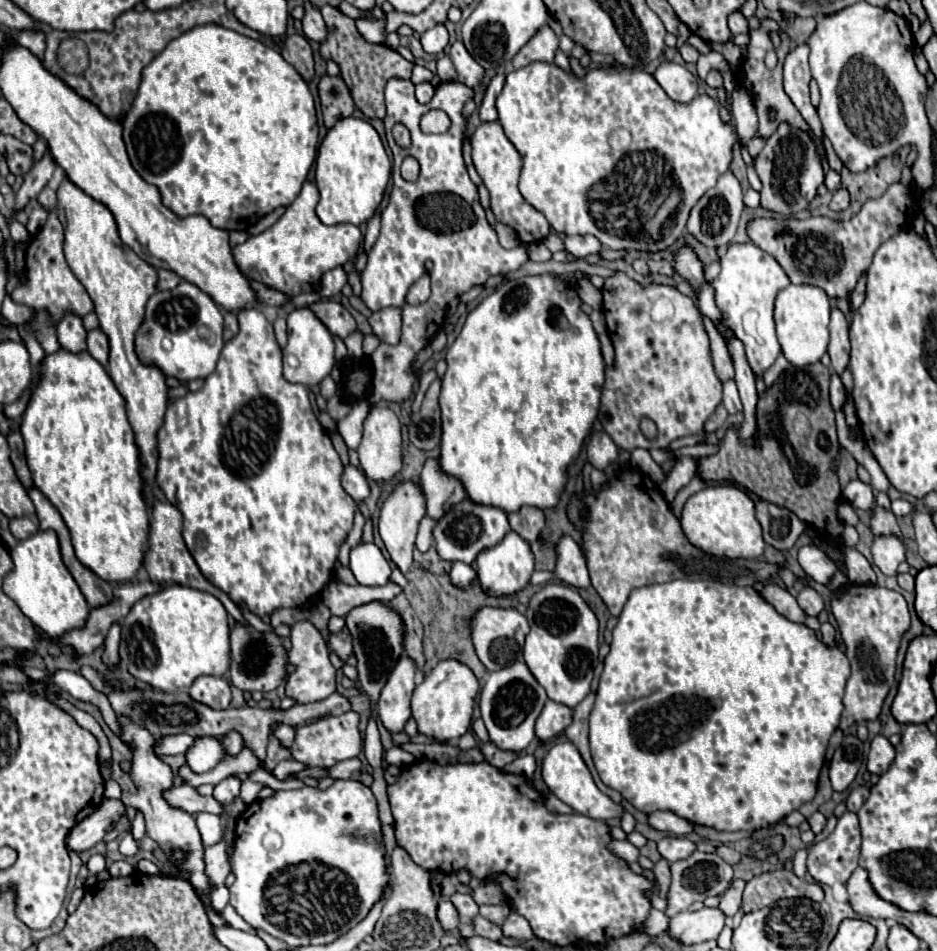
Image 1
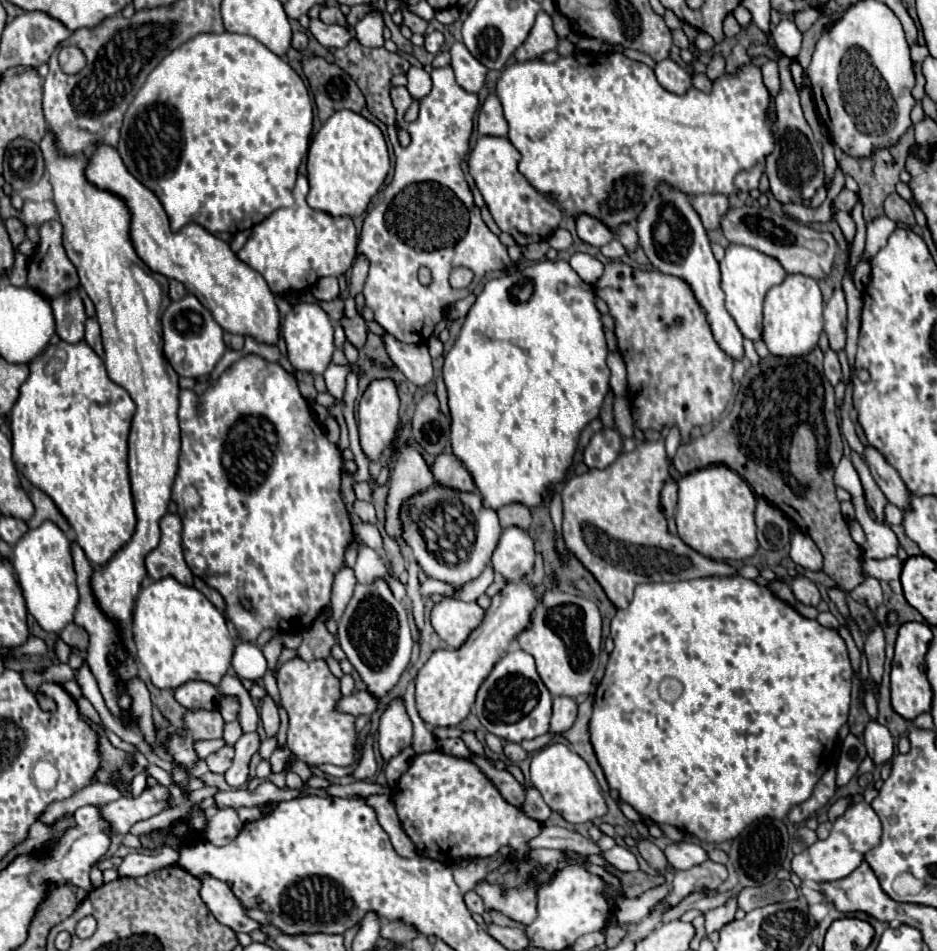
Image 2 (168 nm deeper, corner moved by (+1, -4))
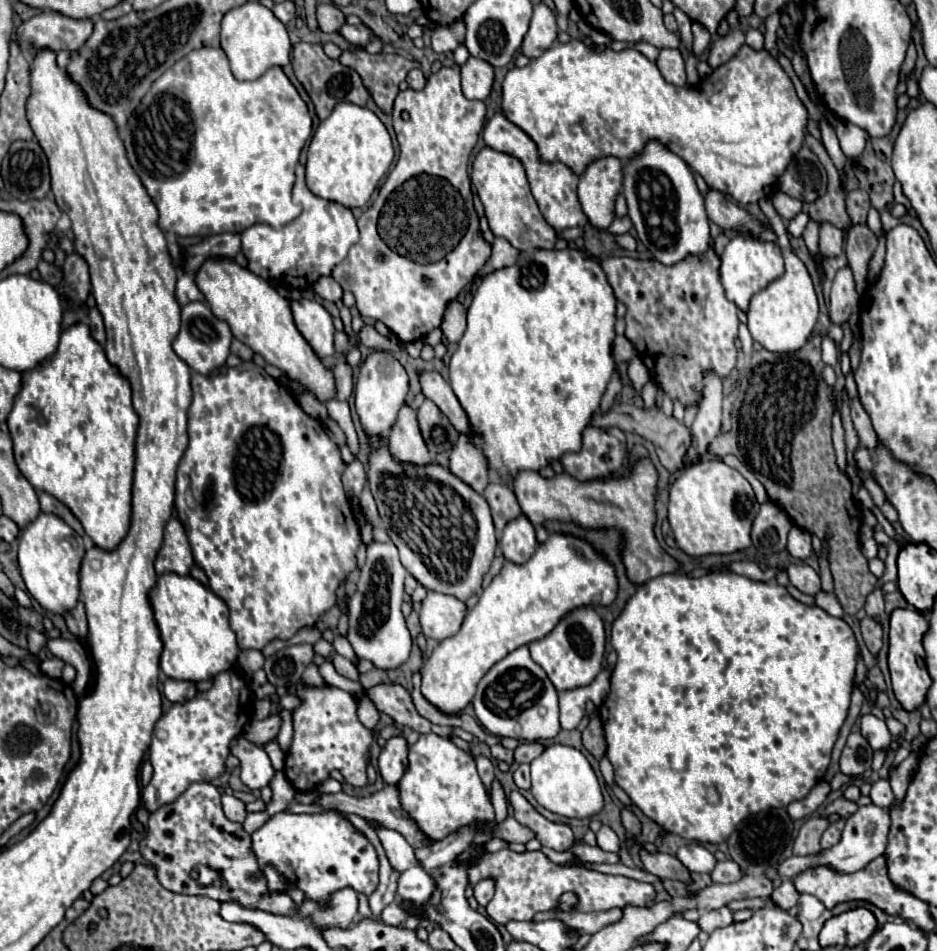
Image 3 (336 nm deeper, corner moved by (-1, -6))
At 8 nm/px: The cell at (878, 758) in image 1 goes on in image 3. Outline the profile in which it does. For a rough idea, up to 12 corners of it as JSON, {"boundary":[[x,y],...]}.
{"boundary":[[875,714],[861,718],[861,736],[873,750],[891,746],[885,720]]}

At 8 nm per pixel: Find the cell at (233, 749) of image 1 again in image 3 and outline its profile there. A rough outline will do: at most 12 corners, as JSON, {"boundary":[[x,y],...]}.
{"boundary":[[191,576],[149,594],[167,678],[235,666],[229,608]]}

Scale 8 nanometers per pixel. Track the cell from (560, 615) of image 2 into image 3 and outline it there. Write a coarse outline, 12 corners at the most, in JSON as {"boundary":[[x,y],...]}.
{"boundary":[[581,606],[567,612],[531,658],[553,686],[591,684],[603,668],[605,628]]}

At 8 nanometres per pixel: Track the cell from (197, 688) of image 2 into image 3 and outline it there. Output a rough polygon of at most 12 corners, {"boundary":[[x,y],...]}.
{"boundary":[[167,680],[163,694],[171,702],[191,700],[197,686],[193,682]]}

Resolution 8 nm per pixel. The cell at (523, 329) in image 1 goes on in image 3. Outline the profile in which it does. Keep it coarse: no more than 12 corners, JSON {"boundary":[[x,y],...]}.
{"boundary":[[573,248],[475,288],[449,384],[505,484],[579,440],[615,296]]}

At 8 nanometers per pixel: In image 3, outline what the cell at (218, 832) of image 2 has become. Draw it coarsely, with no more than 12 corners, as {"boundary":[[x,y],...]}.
{"boundary":[[223,794],[223,812],[229,820],[243,822],[245,804]]}

